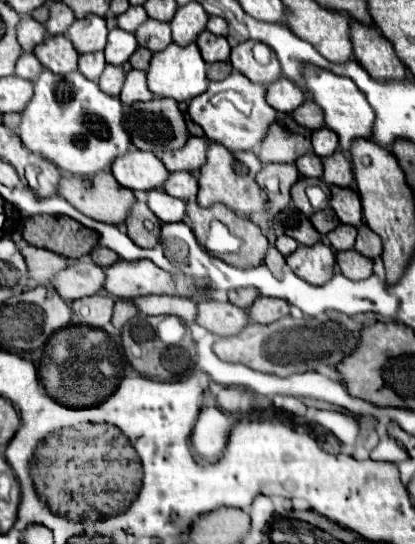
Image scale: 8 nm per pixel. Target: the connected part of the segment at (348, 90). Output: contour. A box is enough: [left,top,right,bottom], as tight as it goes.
[304,66,374,150]

